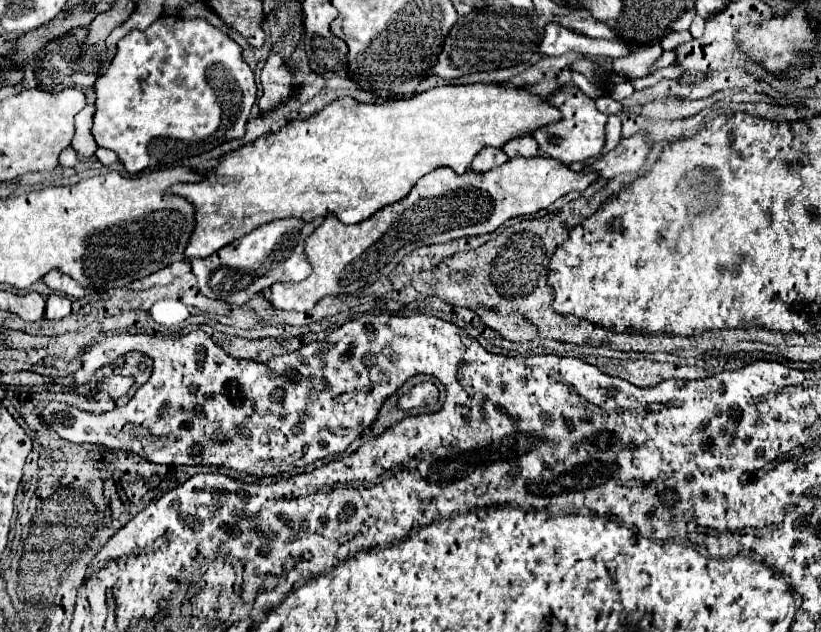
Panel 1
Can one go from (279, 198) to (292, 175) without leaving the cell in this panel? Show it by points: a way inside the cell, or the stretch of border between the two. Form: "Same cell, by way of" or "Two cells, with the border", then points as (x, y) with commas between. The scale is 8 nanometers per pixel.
Same cell, by way of (280, 183)

